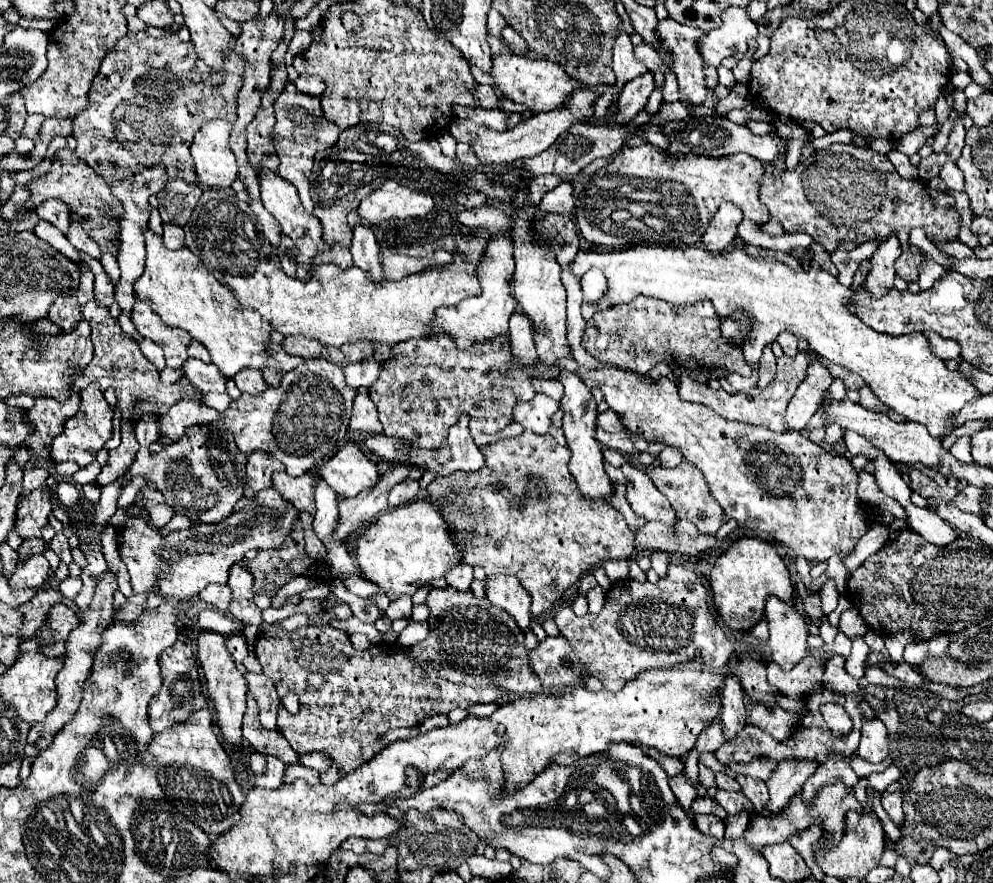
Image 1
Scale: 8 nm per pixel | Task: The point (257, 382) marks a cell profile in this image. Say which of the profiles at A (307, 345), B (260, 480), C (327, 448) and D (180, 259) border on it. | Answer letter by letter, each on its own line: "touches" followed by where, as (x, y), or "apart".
A: apart
B: apart
C: touches (256, 394)
D: touches (246, 369)

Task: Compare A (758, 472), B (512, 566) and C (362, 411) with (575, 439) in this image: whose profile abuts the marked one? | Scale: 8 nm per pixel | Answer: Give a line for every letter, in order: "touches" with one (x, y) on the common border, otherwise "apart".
A: touches (584, 382)
B: touches (574, 477)
C: apart

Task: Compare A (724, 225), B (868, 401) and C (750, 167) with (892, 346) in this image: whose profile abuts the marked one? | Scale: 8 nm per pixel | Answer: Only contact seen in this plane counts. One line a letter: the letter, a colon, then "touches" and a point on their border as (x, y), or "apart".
A: touches (715, 252)
B: touches (883, 402)
C: touches (657, 244)

